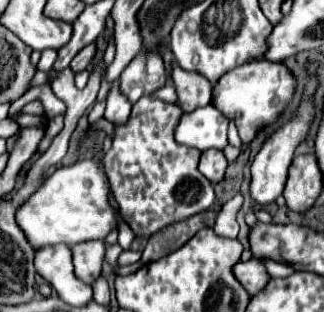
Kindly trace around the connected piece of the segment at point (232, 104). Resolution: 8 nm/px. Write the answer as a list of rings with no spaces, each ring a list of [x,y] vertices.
[[[259,60],[259,62],[249,62],[235,66],[233,70],[225,72],[217,84],[213,86],[213,96],[211,104],[229,120],[235,122],[239,130],[241,142],[251,142],[255,134],[263,128],[269,126],[277,120],[277,116],[283,112],[283,108],[289,104],[293,96],[295,80],[291,72],[279,64],[279,62],[269,62],[269,60]]]

